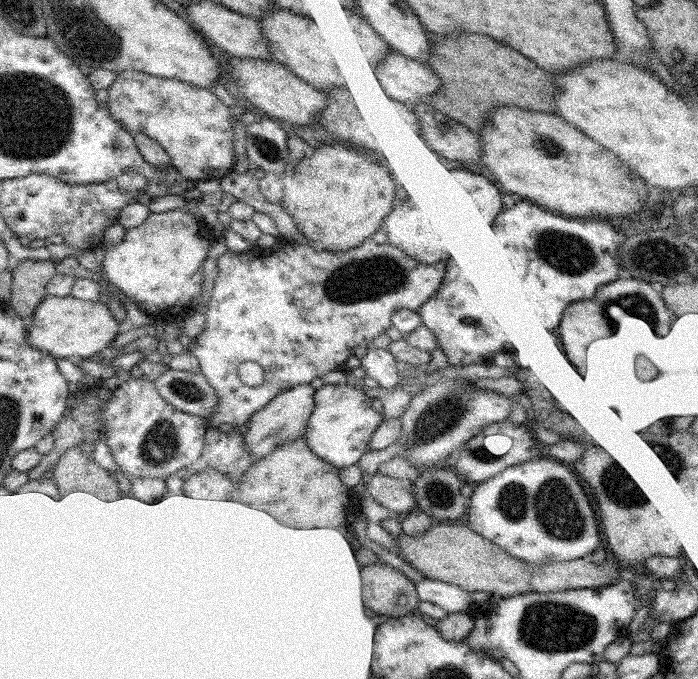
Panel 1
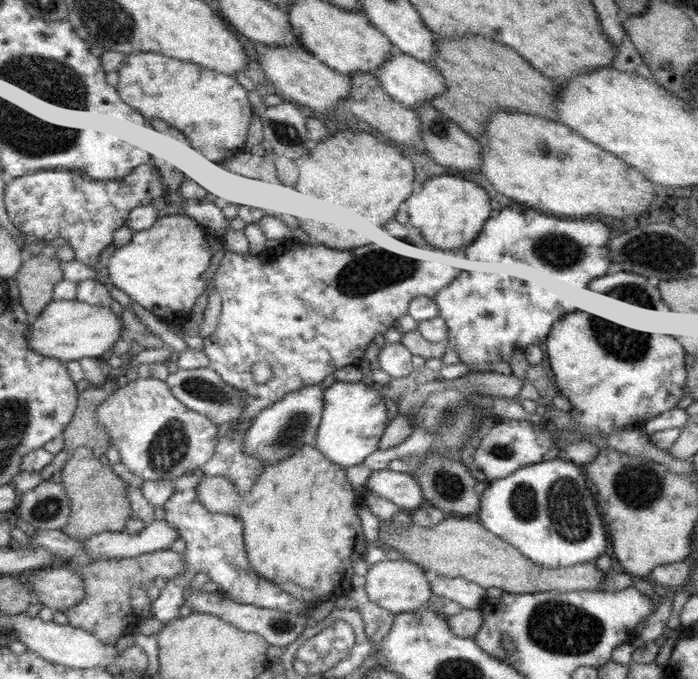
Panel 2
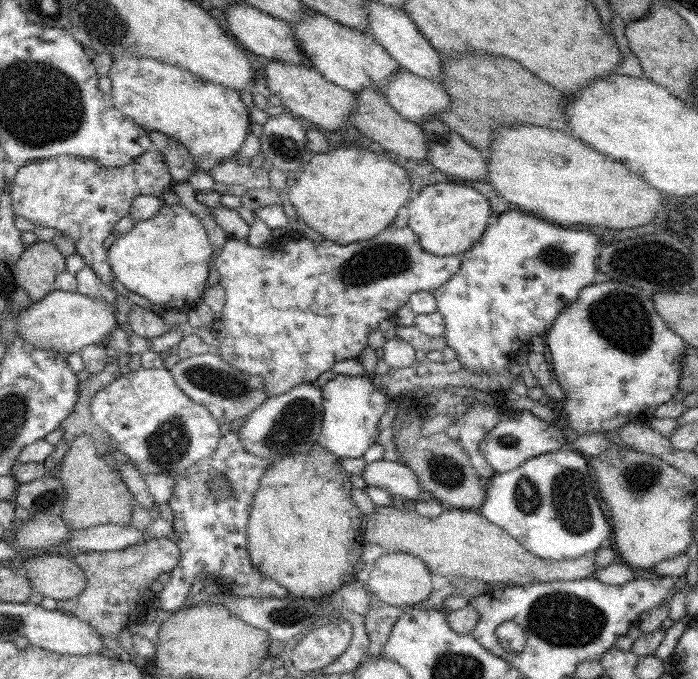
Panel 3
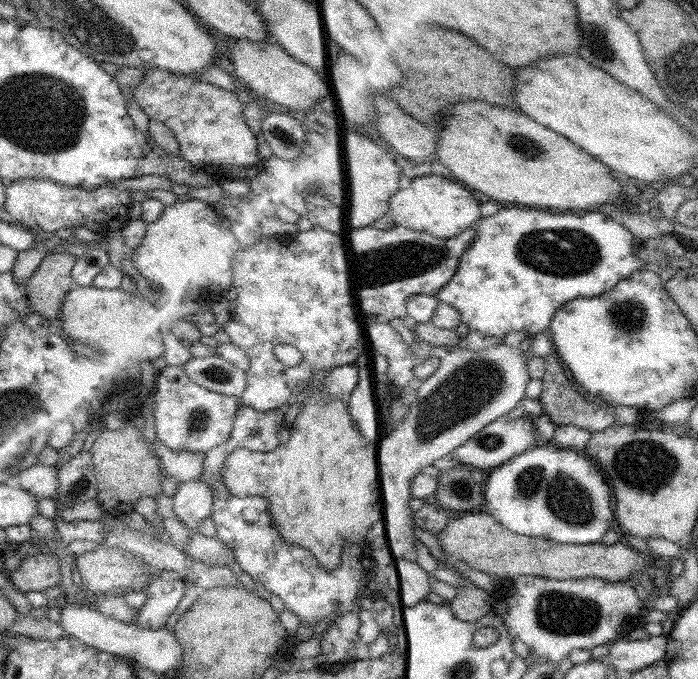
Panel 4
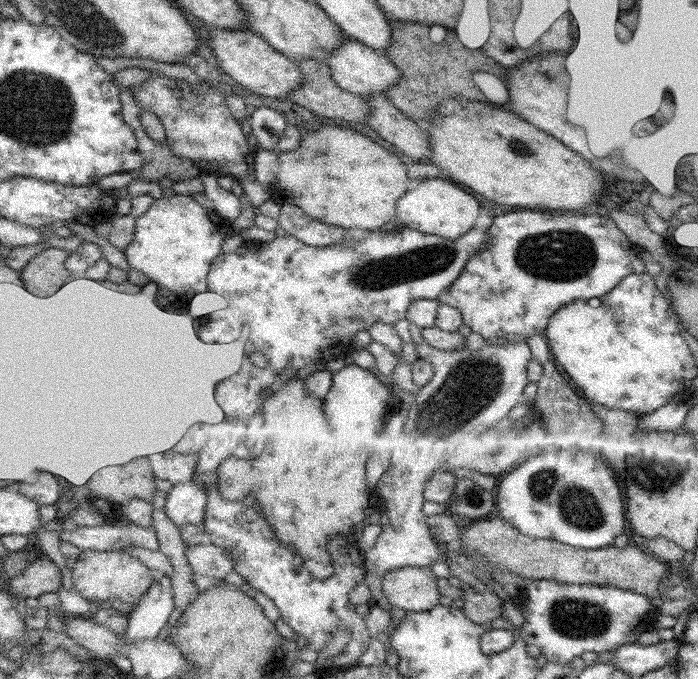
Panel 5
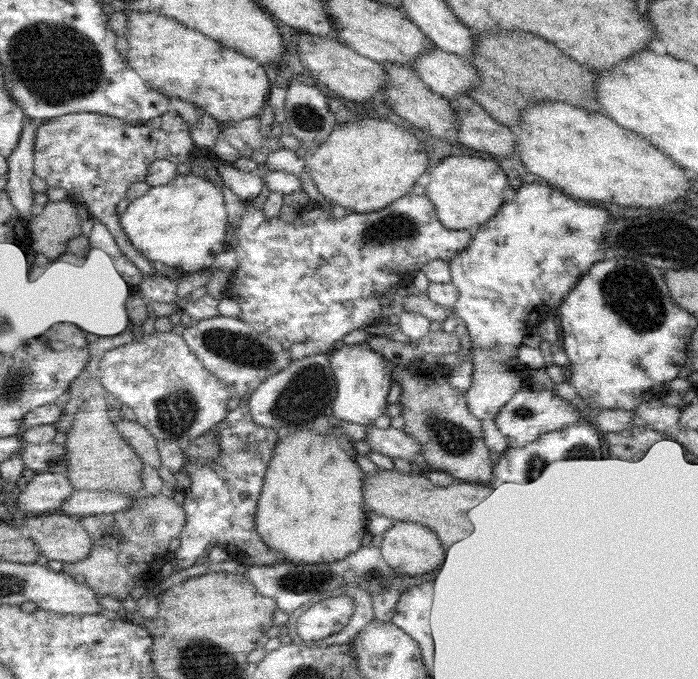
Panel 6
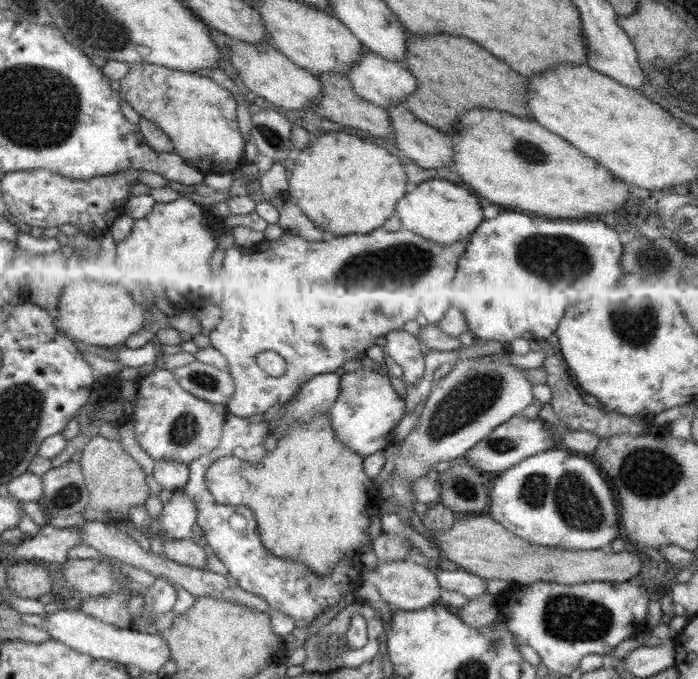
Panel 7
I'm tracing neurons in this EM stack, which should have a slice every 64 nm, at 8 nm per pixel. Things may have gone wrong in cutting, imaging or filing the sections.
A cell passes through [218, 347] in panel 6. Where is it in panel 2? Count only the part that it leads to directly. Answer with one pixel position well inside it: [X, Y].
[201, 390]

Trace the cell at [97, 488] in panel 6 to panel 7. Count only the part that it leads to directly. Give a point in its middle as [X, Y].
[116, 483]

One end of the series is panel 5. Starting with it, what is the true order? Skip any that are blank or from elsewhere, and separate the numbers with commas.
5, 4, 7, 1, 2, 3, 6

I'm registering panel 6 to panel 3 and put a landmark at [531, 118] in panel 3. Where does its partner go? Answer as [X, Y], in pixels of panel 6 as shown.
[551, 91]

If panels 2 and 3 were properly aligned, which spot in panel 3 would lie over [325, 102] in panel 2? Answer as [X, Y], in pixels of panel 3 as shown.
[321, 113]

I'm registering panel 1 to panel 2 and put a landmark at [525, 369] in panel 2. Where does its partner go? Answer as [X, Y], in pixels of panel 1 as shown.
[514, 371]

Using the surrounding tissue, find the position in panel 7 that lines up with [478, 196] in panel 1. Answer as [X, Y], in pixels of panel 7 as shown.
[457, 207]

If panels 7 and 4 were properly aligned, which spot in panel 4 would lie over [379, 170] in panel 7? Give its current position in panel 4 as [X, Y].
[372, 166]

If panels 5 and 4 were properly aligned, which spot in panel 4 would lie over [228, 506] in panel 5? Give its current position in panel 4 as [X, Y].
[239, 499]

